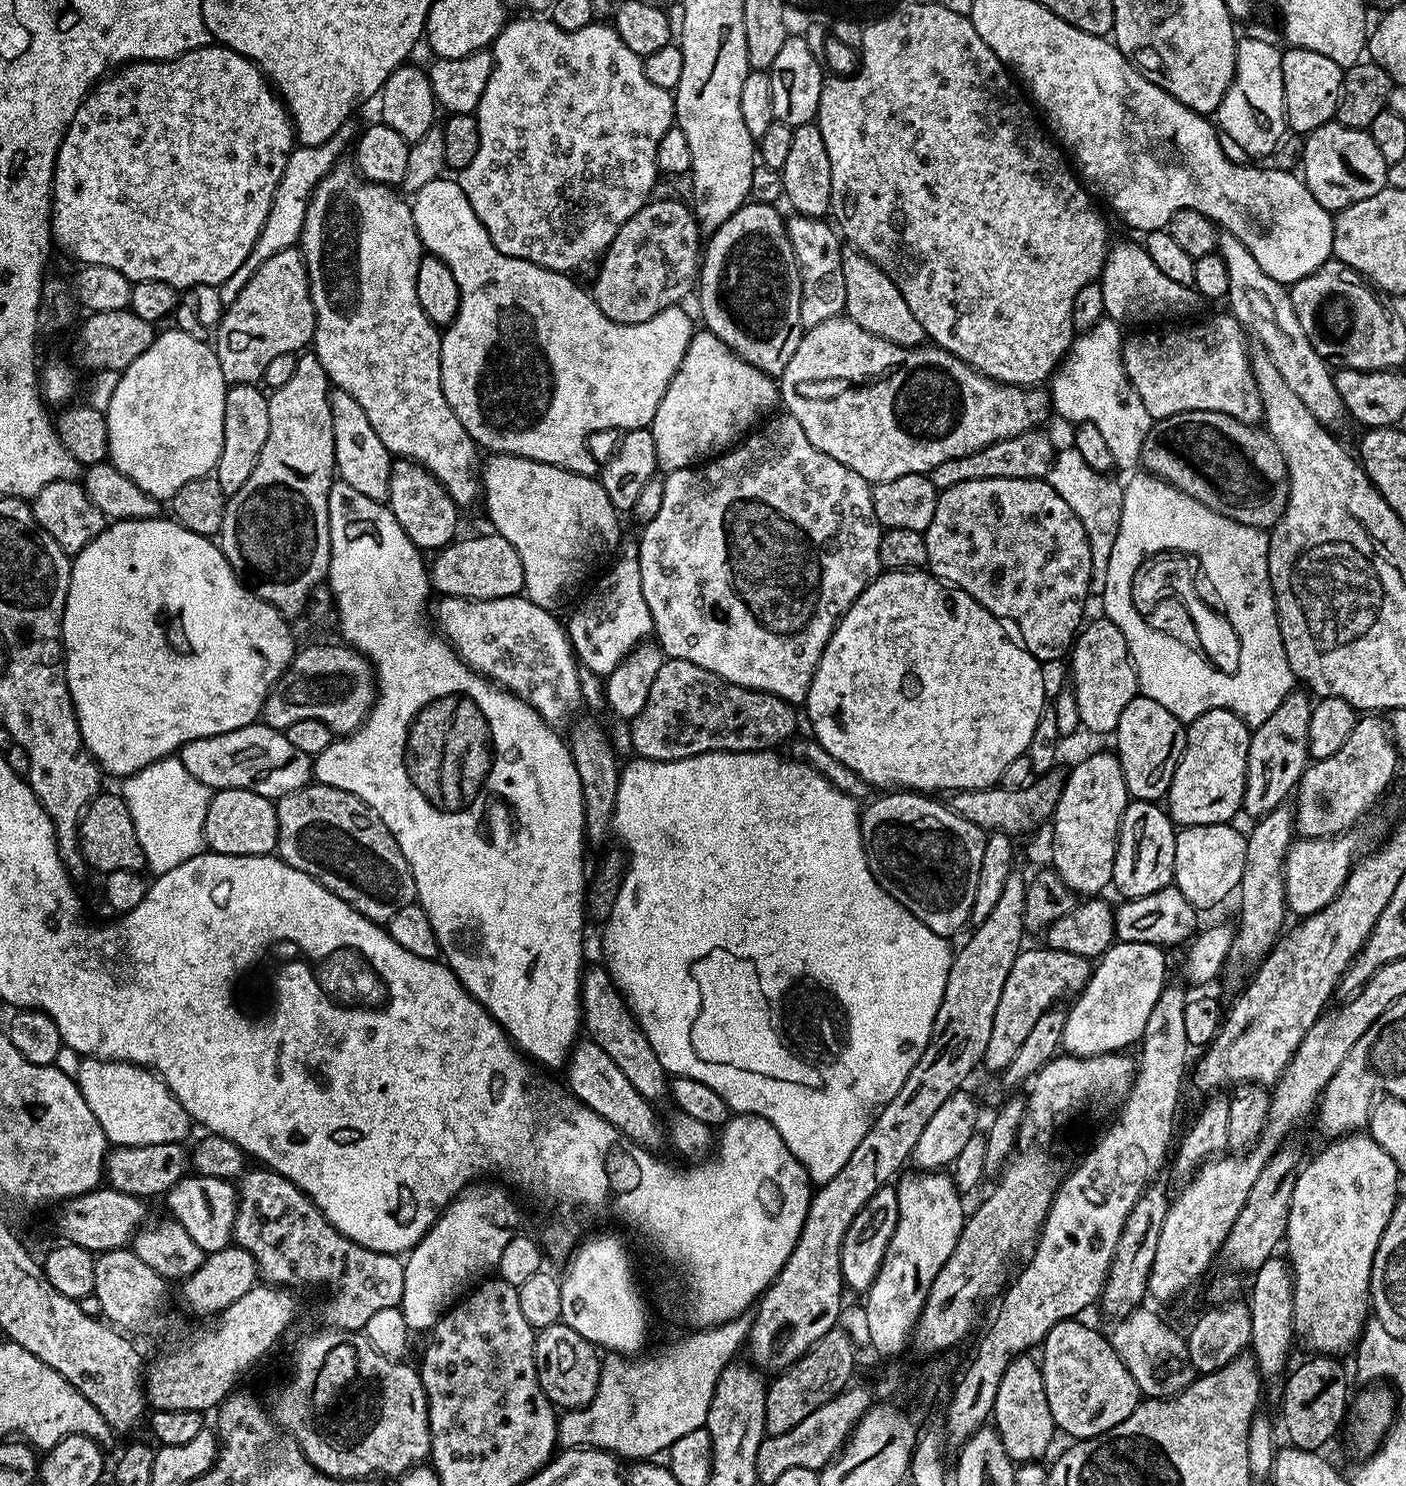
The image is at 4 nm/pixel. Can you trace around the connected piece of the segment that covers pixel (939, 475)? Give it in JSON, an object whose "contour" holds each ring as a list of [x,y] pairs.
{"contour":[[[1037,426],[1014,438],[994,442],[969,456],[954,458],[950,462],[942,462],[942,466],[934,466],[930,473],[934,486],[937,490],[943,490],[950,486],[958,486],[958,482],[985,480],[986,478],[1045,479],[1058,453],[1058,448],[1052,445],[1051,438],[1043,432],[1044,430],[1043,427]]]}

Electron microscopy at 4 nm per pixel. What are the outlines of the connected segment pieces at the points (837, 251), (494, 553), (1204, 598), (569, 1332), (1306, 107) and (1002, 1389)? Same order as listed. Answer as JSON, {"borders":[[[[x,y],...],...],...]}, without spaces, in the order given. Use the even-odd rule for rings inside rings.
{"borders":[[[[799,214],[789,215],[786,220],[788,237],[794,246],[802,278],[800,313],[805,329],[818,326],[844,312],[846,281],[842,279],[842,240],[837,229],[831,223],[828,225],[828,222],[819,216]]],[[[495,534],[489,536],[472,536],[469,540],[463,538],[448,544],[435,553],[436,561],[430,564],[430,579],[433,589],[441,597],[460,596],[463,600],[493,600],[507,596],[519,596],[524,592],[524,570],[522,558],[518,558],[518,550],[506,542],[506,538]]],[[[1155,548],[1153,552],[1142,554],[1140,564],[1136,564],[1136,568],[1132,568],[1132,580],[1128,580],[1128,604],[1132,604],[1132,612],[1230,612],[1226,600],[1222,598],[1220,588],[1216,586],[1216,583],[1205,580],[1203,557],[1200,556],[1197,549],[1193,548]]],[[[563,1322],[543,1329],[536,1338],[536,1373],[540,1379],[542,1390],[546,1398],[551,1400],[553,1405],[564,1410],[575,1410],[583,1408],[594,1398],[596,1388],[600,1385],[600,1369],[602,1367],[601,1357],[596,1357],[597,1349],[582,1334],[575,1332],[572,1327]]],[[[1289,47],[1287,51],[1282,55],[1280,83],[1284,94],[1284,119],[1291,131],[1293,128],[1296,132],[1307,134],[1336,116],[1344,69],[1338,66],[1338,62],[1330,62],[1326,54],[1318,54],[1314,50]]],[[[1028,1354],[1018,1356],[1008,1364],[998,1386],[992,1415],[1003,1449],[1016,1464],[1043,1459],[1048,1443],[1056,1433],[1039,1363],[1030,1357],[1031,1355]]]]}

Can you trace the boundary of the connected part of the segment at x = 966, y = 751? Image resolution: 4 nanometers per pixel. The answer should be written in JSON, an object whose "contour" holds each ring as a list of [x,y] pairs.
{"contour":[[[884,570],[870,581],[862,594],[858,594],[858,598],[830,634],[826,650],[822,650],[822,658],[810,682],[806,701],[808,720],[812,723],[811,735],[830,755],[838,758],[838,762],[850,766],[850,770],[859,774],[869,786],[885,784],[885,789],[888,790],[911,790],[921,794],[951,794],[990,788],[1003,781],[1006,766],[1027,753],[1030,738],[1034,735],[1034,726],[1038,726],[1040,716],[1046,711],[1044,672],[1040,668],[1043,668],[1041,661],[1035,660],[1023,644],[1013,639],[1009,629],[997,620],[994,614],[990,614],[990,610],[983,608],[973,596],[966,594],[961,588],[953,588],[951,584],[937,580],[927,570]]]}

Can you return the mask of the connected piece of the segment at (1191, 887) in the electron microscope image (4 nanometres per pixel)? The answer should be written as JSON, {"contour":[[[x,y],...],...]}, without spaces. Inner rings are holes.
{"contour":[[[1231,823],[1183,827],[1175,840],[1174,886],[1198,912],[1210,910],[1239,887],[1245,870],[1247,837]]]}

